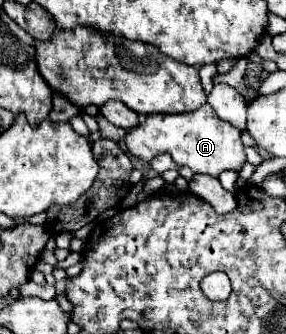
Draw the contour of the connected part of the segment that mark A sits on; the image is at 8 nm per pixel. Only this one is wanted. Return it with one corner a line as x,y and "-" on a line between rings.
204,104
196,112
162,116
162,114
146,114
144,120
130,128
124,136
126,148
140,160
150,162
154,156
168,152
178,166
188,166
192,172
218,176
222,170
240,172
246,156
244,146
240,142
240,130
230,122
218,118
210,104

